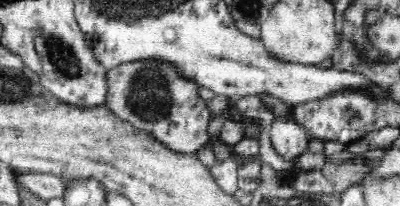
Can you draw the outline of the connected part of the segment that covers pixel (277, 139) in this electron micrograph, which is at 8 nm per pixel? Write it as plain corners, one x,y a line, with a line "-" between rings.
275,119
270,128
270,138
275,152
285,162
297,162
307,150
309,134
292,119

